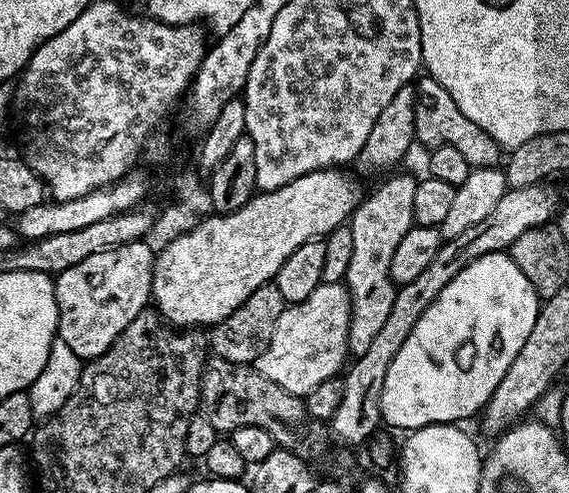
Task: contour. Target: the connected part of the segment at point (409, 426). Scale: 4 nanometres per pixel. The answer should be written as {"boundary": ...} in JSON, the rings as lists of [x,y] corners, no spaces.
{"boundary":[[[509,253],[485,254],[472,260],[472,264],[462,269],[452,284],[432,300],[424,316],[416,320],[416,328],[408,332],[404,348],[396,352],[396,360],[392,360],[392,368],[388,368],[384,376],[386,387],[380,396],[383,423],[395,431],[417,432],[438,422],[458,424],[463,421],[461,418],[477,415],[492,392],[496,392],[500,380],[504,380],[504,372],[508,372],[508,364],[516,360],[516,352],[524,348],[524,340],[528,340],[528,332],[532,332],[532,324],[536,324],[539,309],[538,293],[528,284],[528,276],[516,268]]]}

